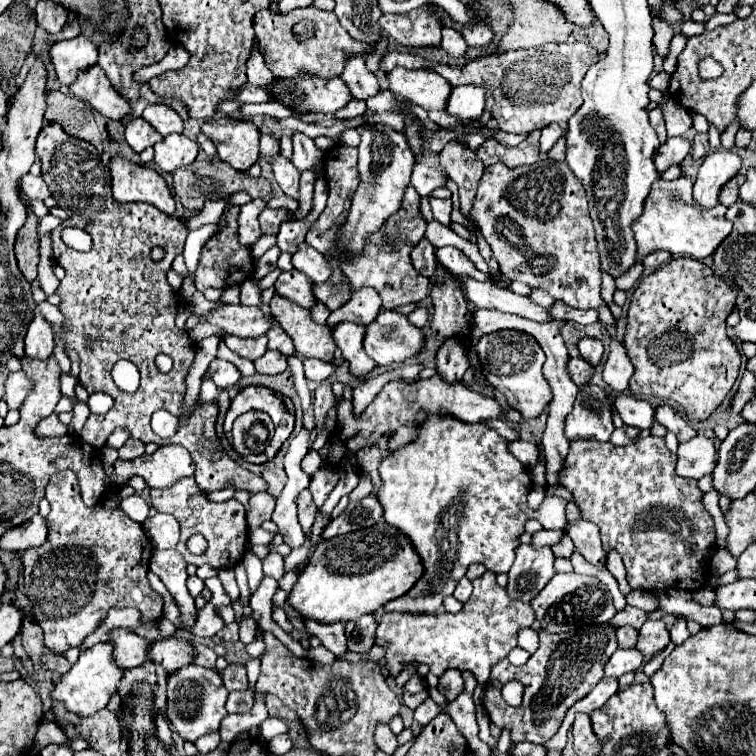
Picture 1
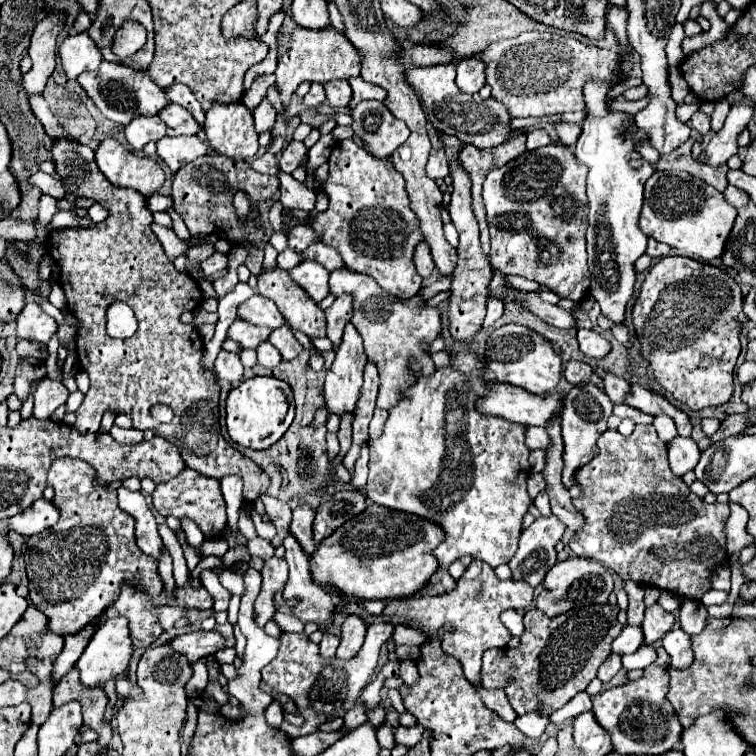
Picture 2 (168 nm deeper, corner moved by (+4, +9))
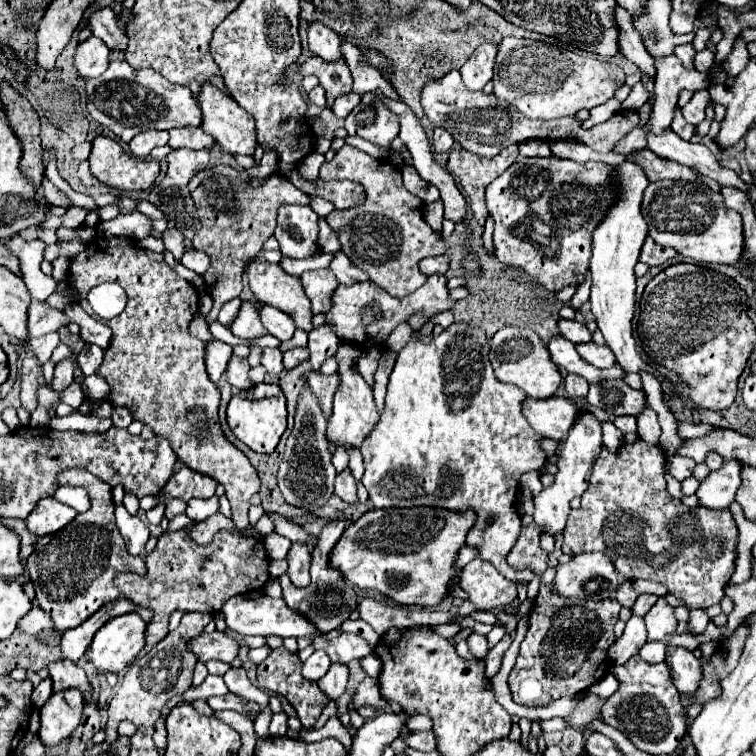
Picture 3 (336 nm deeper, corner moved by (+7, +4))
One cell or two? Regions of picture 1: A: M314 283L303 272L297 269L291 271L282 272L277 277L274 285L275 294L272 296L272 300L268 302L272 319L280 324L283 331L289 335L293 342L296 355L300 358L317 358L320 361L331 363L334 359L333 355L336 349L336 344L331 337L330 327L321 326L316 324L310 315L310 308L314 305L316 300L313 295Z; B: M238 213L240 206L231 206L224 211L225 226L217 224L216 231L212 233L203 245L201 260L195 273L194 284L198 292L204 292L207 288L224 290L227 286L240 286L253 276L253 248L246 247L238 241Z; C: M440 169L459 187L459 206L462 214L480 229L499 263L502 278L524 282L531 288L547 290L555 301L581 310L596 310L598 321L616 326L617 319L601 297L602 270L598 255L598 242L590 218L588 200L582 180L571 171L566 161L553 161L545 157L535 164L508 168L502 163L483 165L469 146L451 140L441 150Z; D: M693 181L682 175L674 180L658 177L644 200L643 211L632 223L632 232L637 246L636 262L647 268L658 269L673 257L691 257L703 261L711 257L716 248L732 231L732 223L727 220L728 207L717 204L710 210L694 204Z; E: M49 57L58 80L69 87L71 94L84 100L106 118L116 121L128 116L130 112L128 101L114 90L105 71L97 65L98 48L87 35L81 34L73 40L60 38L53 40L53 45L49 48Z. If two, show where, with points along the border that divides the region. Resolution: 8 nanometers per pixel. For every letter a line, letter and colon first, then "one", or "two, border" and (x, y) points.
A: two, border (275, 294), (277, 293), (291, 299), (298, 305), (308, 309)
B: one
C: two, border (485, 166), (477, 182), (471, 207), (468, 210), (469, 219)
D: two, border (673, 256), (664, 250), (651, 251), (642, 261)
E: two, border (96, 64), (94, 63), (84, 68), (69, 86)

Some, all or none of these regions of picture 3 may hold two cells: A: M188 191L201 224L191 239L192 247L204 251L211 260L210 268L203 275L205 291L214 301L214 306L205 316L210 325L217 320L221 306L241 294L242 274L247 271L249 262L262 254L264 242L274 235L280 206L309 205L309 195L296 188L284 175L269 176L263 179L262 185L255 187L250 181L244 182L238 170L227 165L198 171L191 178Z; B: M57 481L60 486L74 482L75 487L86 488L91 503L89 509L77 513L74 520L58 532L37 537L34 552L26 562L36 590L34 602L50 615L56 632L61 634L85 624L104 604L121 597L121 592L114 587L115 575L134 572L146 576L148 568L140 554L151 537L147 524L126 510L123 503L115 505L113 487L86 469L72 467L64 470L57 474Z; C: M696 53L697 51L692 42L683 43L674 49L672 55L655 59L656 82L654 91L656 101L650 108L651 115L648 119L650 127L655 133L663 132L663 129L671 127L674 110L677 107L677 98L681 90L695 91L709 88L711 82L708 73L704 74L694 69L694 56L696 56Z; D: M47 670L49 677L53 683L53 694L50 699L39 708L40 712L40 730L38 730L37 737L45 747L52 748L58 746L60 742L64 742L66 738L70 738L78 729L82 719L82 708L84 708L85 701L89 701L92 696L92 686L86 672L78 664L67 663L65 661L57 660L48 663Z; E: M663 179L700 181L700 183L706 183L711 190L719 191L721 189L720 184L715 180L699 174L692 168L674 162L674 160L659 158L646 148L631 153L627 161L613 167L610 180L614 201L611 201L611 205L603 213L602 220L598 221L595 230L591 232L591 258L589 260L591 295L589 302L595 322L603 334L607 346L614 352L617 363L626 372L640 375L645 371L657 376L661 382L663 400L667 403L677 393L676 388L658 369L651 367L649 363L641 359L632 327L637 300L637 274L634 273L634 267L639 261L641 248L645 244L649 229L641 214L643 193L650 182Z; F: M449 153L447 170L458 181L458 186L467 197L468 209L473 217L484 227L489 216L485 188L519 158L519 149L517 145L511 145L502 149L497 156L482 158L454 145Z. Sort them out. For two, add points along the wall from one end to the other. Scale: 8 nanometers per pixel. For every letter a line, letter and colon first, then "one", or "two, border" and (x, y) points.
A: one
B: two, border (115, 505), (115, 526), (124, 541), (125, 548), (129, 553), (139, 557)
C: two, border (674, 53), (687, 69), (693, 69)
D: two, border (53, 692), (75, 687), (82, 694), (84, 701)
E: two, border (627, 161), (635, 161), (642, 168), (649, 182)
F: one

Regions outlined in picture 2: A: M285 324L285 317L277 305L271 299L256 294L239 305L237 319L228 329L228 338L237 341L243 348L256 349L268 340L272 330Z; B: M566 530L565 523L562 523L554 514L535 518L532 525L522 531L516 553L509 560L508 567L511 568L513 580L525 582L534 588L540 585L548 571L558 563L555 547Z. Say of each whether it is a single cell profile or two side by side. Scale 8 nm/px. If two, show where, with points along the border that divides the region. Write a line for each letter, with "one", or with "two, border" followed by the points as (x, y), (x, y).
A: two, border (237, 318), (267, 326), (271, 330)
B: one

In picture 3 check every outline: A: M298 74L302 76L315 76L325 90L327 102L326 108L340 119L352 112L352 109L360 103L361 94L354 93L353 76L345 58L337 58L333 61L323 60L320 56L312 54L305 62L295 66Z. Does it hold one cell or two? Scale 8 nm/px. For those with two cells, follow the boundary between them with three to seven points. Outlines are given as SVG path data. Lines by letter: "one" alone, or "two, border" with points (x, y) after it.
A: two, border (352, 91), (339, 95), (332, 102), (331, 107)

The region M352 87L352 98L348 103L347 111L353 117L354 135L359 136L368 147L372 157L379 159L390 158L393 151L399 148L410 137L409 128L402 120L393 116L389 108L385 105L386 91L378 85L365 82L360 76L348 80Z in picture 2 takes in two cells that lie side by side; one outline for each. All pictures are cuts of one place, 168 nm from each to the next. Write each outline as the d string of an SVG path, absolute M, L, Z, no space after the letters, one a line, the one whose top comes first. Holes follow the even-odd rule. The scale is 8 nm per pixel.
M360 76L348 80L350 87L352 87L352 98L348 103L347 111L350 111L358 103L365 100L377 100L384 102L386 100L386 91L378 85L365 82Z
M365 100L348 112L353 117L354 135L362 139L372 157L390 158L410 137L405 122L394 117L385 102Z

